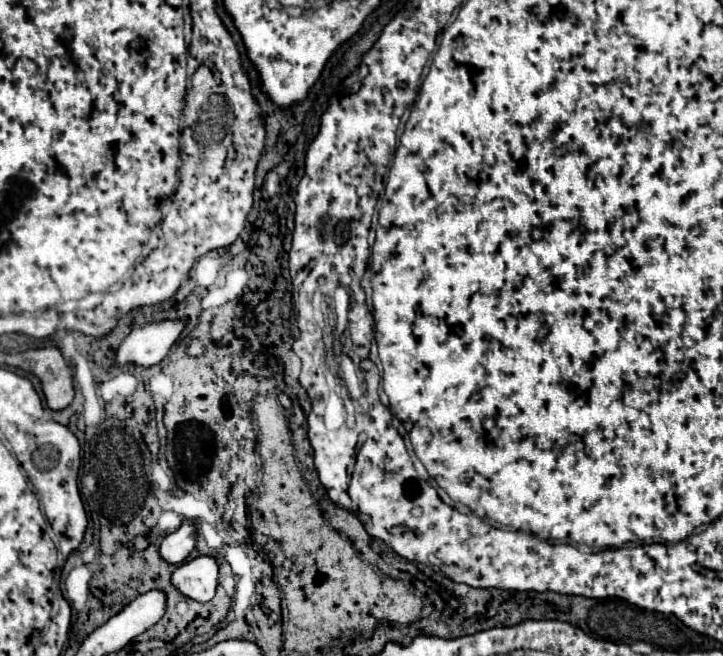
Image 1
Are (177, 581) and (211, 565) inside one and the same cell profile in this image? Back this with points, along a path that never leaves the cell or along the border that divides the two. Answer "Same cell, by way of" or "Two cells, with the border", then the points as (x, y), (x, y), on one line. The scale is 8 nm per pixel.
Same cell, by way of (194, 572)

